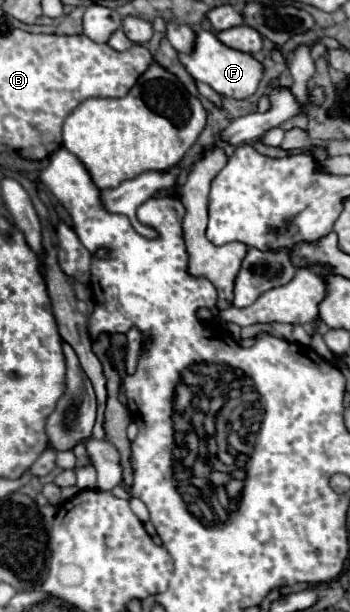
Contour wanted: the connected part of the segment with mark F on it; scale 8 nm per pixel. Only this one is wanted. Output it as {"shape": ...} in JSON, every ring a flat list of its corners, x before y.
{"shape":[[199,31,195,35,195,45,191,53,179,53,181,65,191,73,193,79,207,83,213,87,219,95,223,97,233,97,233,99,247,99,257,91,257,85,263,75,261,63,257,63,251,55,241,53,237,49,231,49,223,45,215,33,211,31]]}

